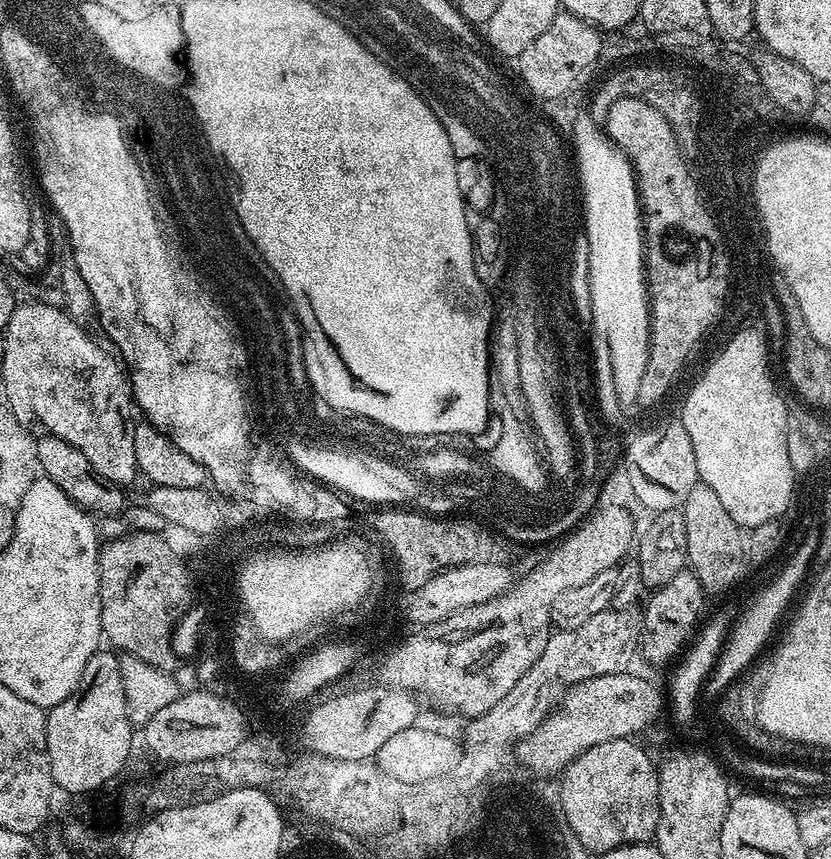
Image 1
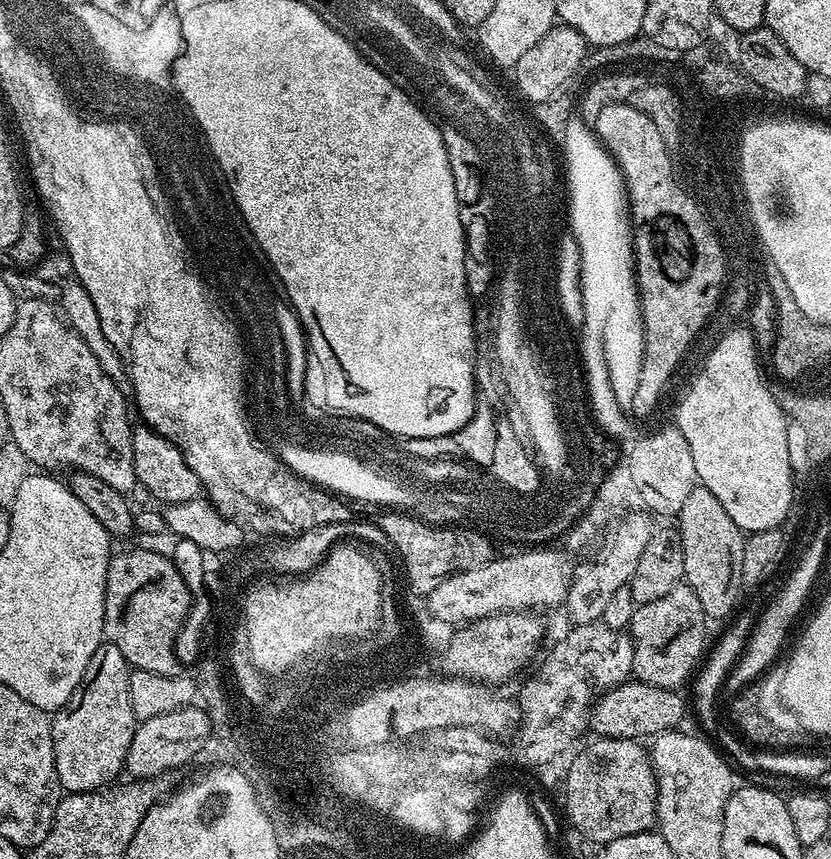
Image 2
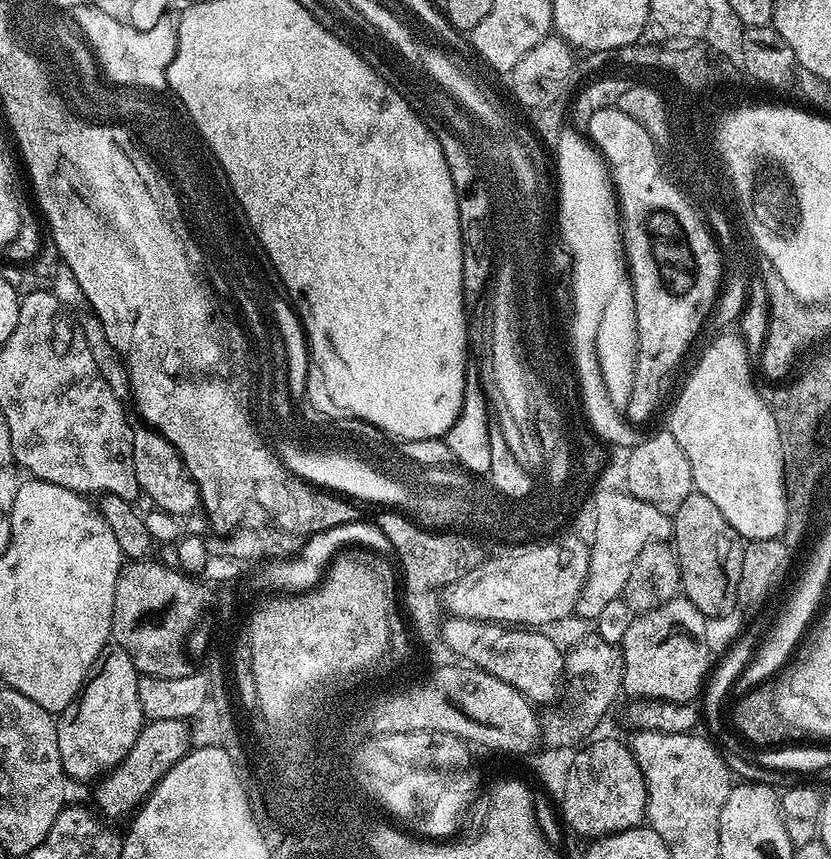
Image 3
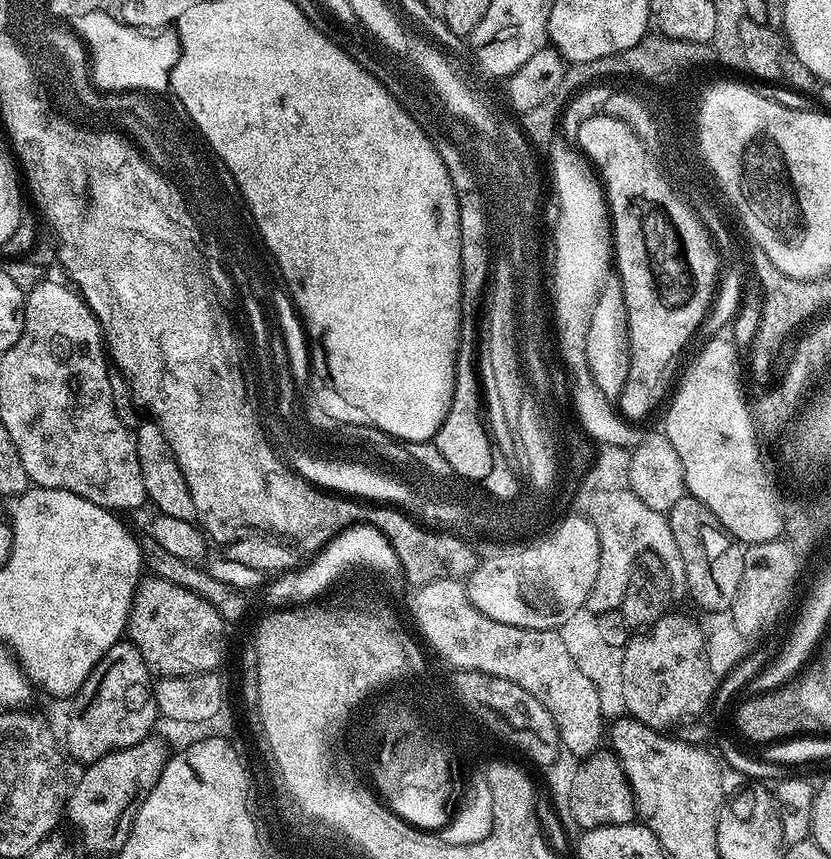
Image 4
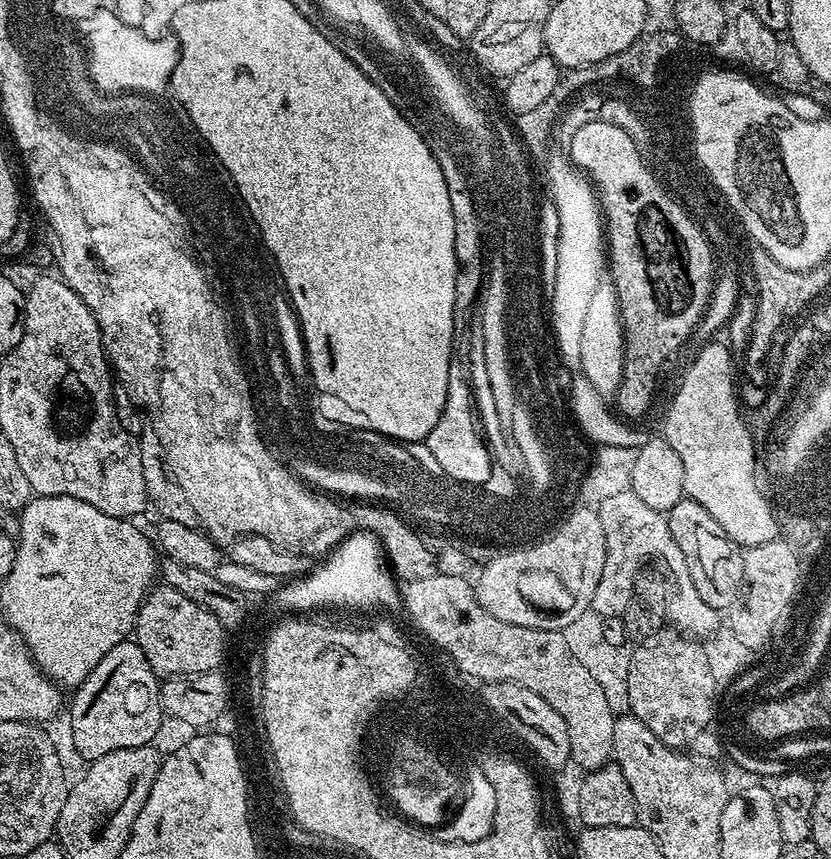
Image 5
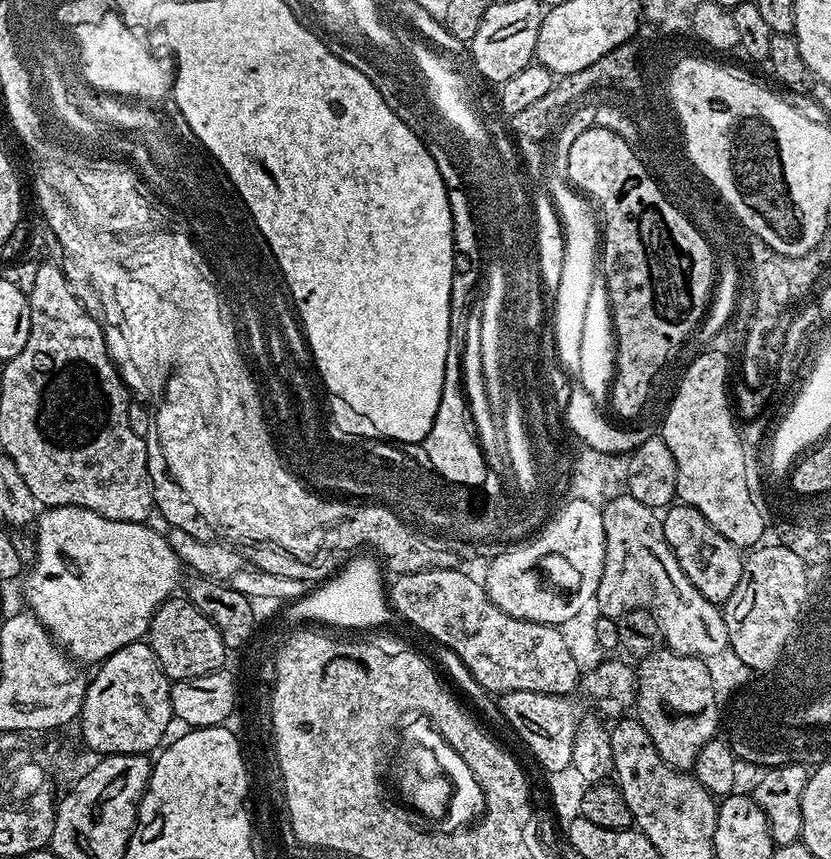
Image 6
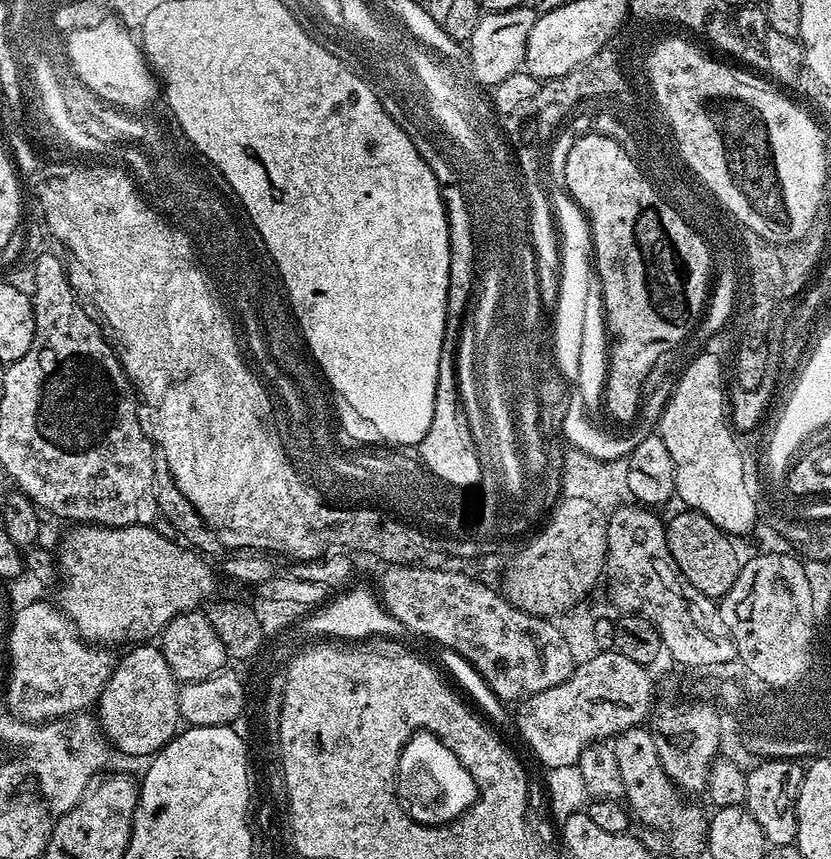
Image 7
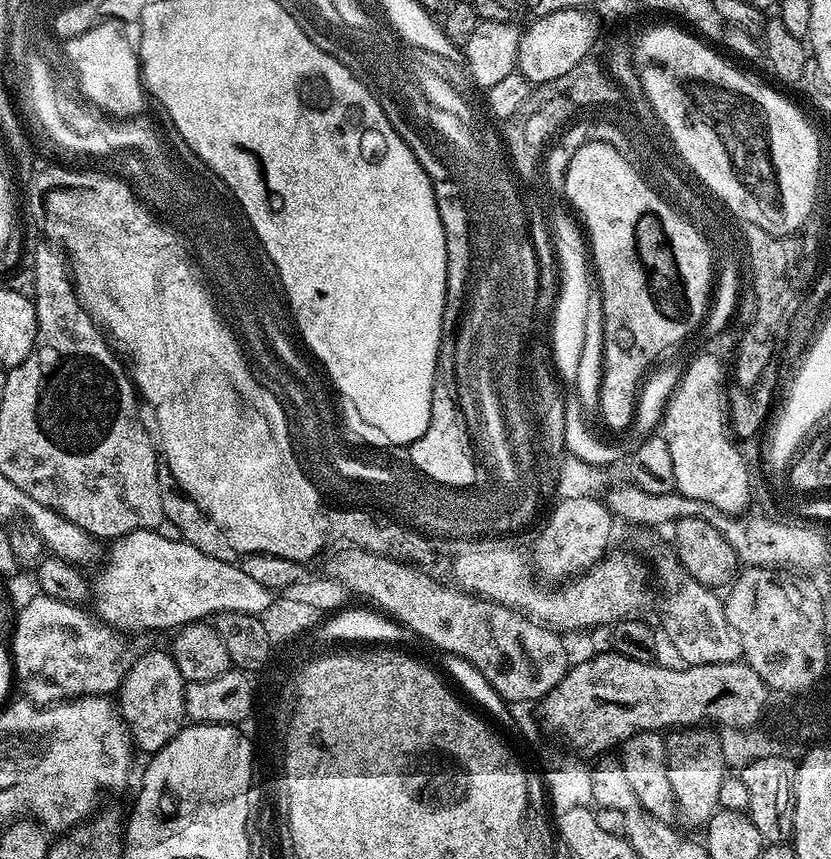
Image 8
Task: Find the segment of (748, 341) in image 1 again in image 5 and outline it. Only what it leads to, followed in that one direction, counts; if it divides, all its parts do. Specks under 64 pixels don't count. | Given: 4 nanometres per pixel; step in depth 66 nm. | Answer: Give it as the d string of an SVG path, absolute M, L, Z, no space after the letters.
M712 347L699 362L692 360L688 364L688 373L664 416L662 436L682 458L685 497L706 506L714 514L714 522L745 550L768 540L773 523L752 482L751 452L756 444L740 417L738 390L736 394L732 385L732 359L733 353L727 347Z

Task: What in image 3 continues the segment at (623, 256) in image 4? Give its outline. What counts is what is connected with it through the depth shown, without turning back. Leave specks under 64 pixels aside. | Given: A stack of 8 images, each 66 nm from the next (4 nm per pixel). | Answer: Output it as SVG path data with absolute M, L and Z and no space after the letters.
M617 107L597 110L590 117L586 135L592 147L604 157L616 194L627 272L632 281L637 328L634 384L626 416L633 425L644 426L647 425L644 416L648 415L652 403L655 403L656 381L660 380L673 360L680 356L681 348L684 348L689 336L696 330L700 317L704 315L705 308L708 308L709 300L712 300L716 286L717 256L704 228L697 223L687 204L681 203L676 192L660 179L660 172L656 169L657 148L654 136L640 122L634 122L630 114L622 114L622 110Z

